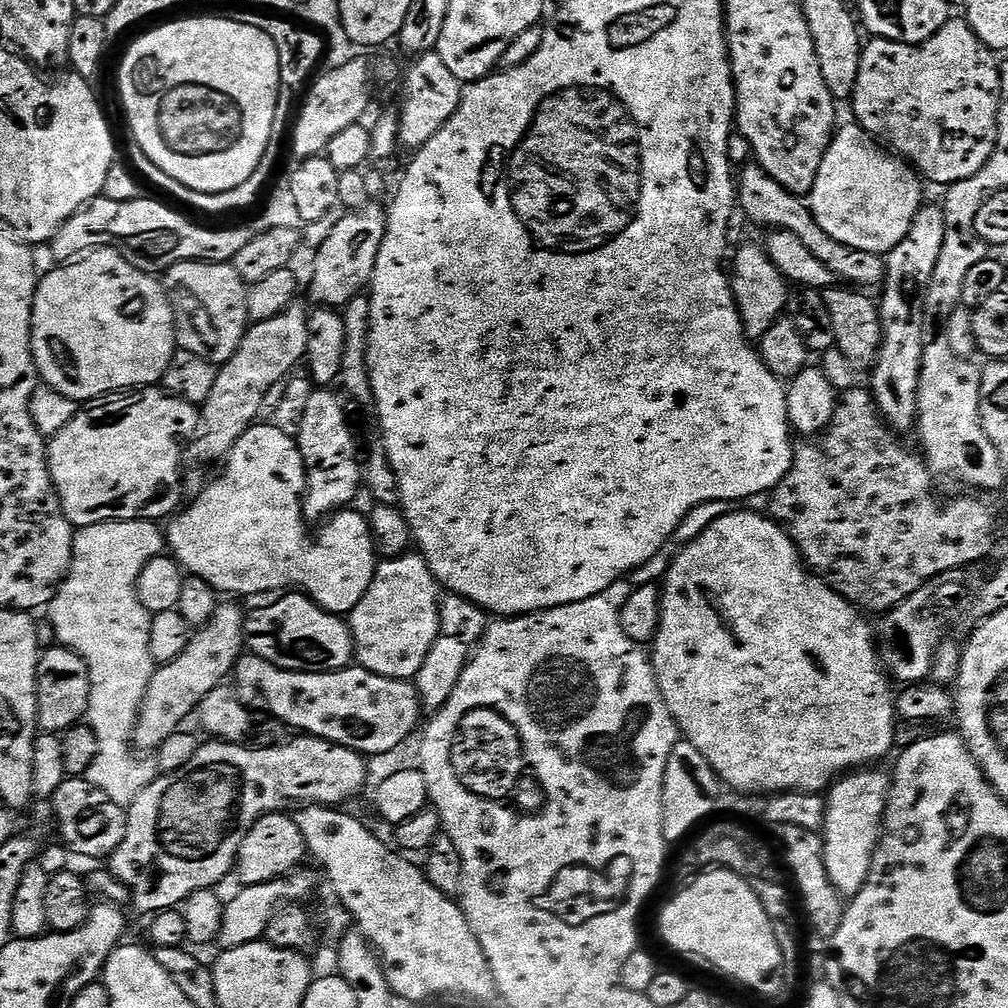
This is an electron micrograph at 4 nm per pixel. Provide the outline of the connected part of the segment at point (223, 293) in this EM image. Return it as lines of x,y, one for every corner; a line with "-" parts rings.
187,260
171,265
170,299
178,317
178,332
190,354
206,358
221,366
239,349
250,327
248,318
248,288
231,263
209,264
207,260

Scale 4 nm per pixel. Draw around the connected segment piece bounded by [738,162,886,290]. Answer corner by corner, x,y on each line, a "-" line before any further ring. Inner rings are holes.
749,162
741,172
739,169
738,208
756,224
773,224
773,229
794,234
794,238
798,238
798,242
802,242
802,246
806,246
806,250
810,250
810,254
814,254
814,258
818,258
818,262
822,262
822,266
826,266
826,270
830,270
837,281
860,290
872,290
868,288
875,284
876,287
883,285
886,263
883,255
863,252
830,238
830,234
818,226
811,207
789,188
783,188
777,180
770,178
766,169
755,162

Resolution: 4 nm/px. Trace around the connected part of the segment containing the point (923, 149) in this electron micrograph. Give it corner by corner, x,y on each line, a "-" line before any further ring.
964,18
948,19
938,34
921,44
869,39
860,54
858,82
850,97
855,123
903,157
925,181
933,180
941,186
962,182
978,174
996,148
996,123
1000,113
1000,64
996,56
993,49
977,38
976,31

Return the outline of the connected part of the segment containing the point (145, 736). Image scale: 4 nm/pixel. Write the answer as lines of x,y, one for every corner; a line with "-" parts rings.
217,603
210,622
204,625
203,628
193,631
192,639
188,641
186,650
182,650
182,654
178,654
178,658
174,658
174,662
161,664
153,671
150,686
146,686
144,701
136,719
136,728
132,732
132,743
141,753
155,753
156,748
162,746
162,742
166,742
166,738
170,738
170,734
181,731
185,727
184,719
191,712
193,715
199,709
202,698
206,698
206,694
210,694
210,690
214,690
220,684
225,683
233,675
236,664
240,661
241,655
246,648
244,643
244,618
246,612
245,609
242,610
236,605
239,603
228,603
232,604

